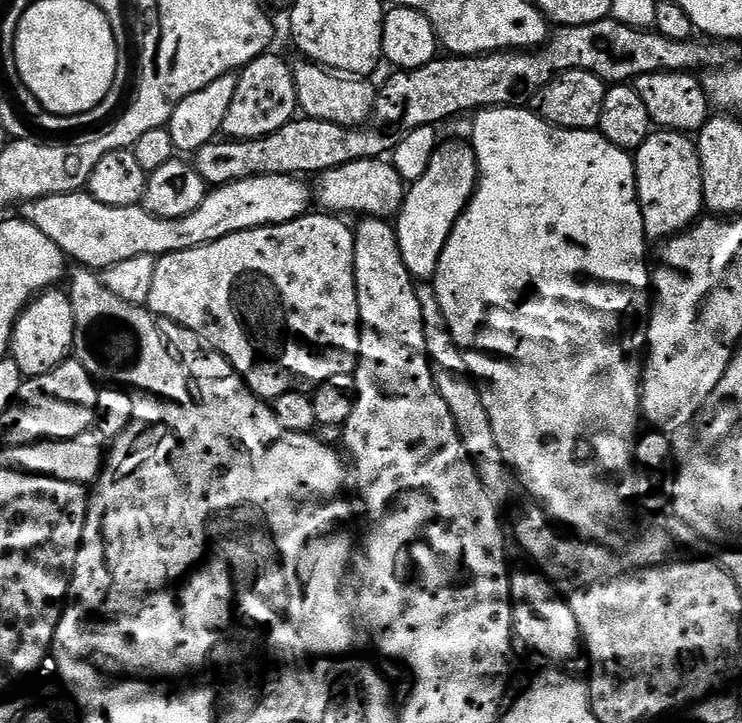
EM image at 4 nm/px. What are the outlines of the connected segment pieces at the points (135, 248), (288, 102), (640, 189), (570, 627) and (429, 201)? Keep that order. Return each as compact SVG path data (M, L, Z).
M274 174L217 184L195 210L178 218L155 216L140 204L106 206L106 202L98 202L84 190L29 200L23 205L22 216L38 226L54 246L63 250L69 261L77 260L77 265L89 270L103 270L114 266L114 262L138 258L138 254L159 258L226 238L226 234L285 224L305 215L309 211L308 203L311 205L313 200L314 192L307 179Z
M270 51L254 58L238 72L238 90L230 101L230 111L226 113L223 135L229 140L253 140L266 134L274 134L286 122L294 119L298 112L296 87L294 86L293 65L287 64L283 56Z
M653 130L642 142L642 146L635 149L636 162L636 193L642 210L642 222L644 223L644 235L649 241L667 241L677 236L679 232L685 232L691 228L697 220L701 219L705 211L704 191L702 190L702 162L700 151L696 149L695 139L691 135L682 132L670 132L667 130Z
M539 571L515 572L512 577L512 627L517 641L520 640L528 648L533 648L540 656L552 660L548 662L560 662L556 660L572 660L576 655L582 652L582 637L578 618L574 618L574 610L564 601L563 595L558 594L551 580Z
M446 140L437 143L426 174L405 191L404 202L394 220L402 260L416 280L435 277L437 264L457 218L468 207L479 180L477 156L469 141Z

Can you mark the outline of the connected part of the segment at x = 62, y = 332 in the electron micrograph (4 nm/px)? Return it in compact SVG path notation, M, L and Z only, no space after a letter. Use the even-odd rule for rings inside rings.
M45 290L25 307L12 331L10 356L18 362L25 377L41 376L69 359L74 348L74 306L67 291Z

